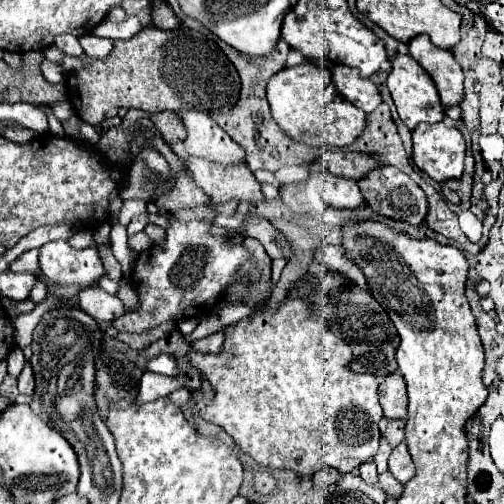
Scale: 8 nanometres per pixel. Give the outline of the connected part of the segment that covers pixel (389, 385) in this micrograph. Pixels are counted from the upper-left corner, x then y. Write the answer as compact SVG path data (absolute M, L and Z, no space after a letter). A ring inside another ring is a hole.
M394 372L388 374L378 388L380 394L380 404L384 408L384 416L388 420L396 420L396 418L406 418L408 414L408 398L406 398L406 386L404 386L404 378Z

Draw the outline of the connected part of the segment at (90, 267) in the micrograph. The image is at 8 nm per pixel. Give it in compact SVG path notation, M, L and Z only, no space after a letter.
M62 240L40 246L40 268L58 286L90 286L96 278L104 276L104 268L96 248L76 250Z

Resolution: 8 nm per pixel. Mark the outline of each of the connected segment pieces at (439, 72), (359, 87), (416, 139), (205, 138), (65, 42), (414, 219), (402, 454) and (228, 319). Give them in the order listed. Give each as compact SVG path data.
M420 34L408 42L408 54L432 76L444 106L460 104L464 96L464 74L450 50L432 46L430 38Z
M334 64L332 66L332 78L336 90L354 106L358 106L364 112L372 112L380 102L378 88L372 84L372 80L360 78L358 70L352 70L350 66L344 64Z
M422 122L412 132L412 160L436 182L458 180L464 174L464 138L456 126Z
M182 110L178 112L184 122L188 136L184 140L184 150L190 156L210 158L218 164L244 162L244 150L204 112Z
M58 34L54 38L54 46L58 46L68 56L82 56L84 54L84 50L74 34Z
M380 166L376 170L370 170L358 182L358 186L360 186L360 190L366 198L366 204L374 212L378 212L382 216L388 216L388 218L394 218L394 220L404 220L404 222L414 224L414 226L424 222L424 216L426 216L426 210L428 210L424 192L420 190L420 186L414 180L410 180L410 176L396 170L394 166Z
M398 444L392 454L390 454L390 460L388 460L388 470L394 474L394 478L402 484L406 484L408 480L414 478L416 470L414 470L414 462L410 458L410 452L406 448L406 444Z
M226 304L226 306L218 312L218 316L220 316L220 322L222 322L224 326L234 326L234 324L238 324L240 320L244 320L248 314L246 314L246 306Z

